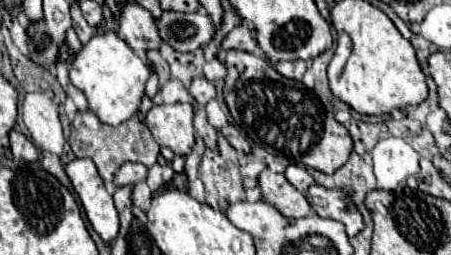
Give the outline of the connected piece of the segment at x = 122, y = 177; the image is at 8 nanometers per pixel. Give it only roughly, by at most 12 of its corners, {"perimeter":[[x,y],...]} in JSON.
{"perimeter":[[124,164],[114,176],[114,184],[132,186],[146,180],[144,164]]}

